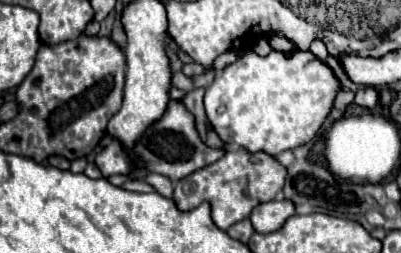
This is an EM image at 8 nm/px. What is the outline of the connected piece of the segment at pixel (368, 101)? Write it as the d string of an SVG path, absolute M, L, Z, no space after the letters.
M360 88L354 96L354 104L364 108L374 108L378 102L378 92L374 88Z

